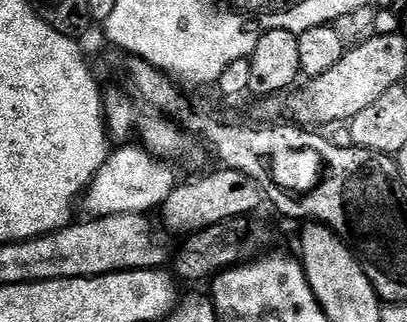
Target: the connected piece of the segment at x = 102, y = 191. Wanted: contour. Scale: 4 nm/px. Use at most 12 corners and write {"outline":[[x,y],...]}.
{"outline":[[140,144],[114,148],[83,194],[90,218],[149,215],[179,185]]}

